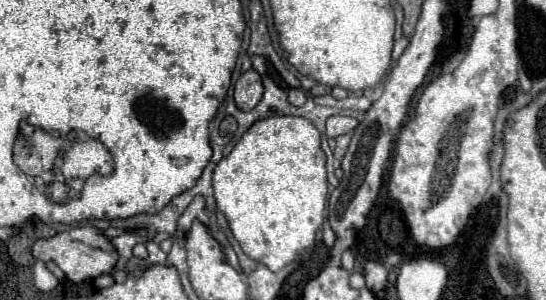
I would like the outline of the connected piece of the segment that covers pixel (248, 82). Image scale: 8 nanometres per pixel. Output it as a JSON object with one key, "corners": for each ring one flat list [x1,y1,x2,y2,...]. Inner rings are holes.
{"corners":[[248,70,236,80,234,102,240,110,252,110,260,102,262,94,264,94,264,86,256,70]]}

